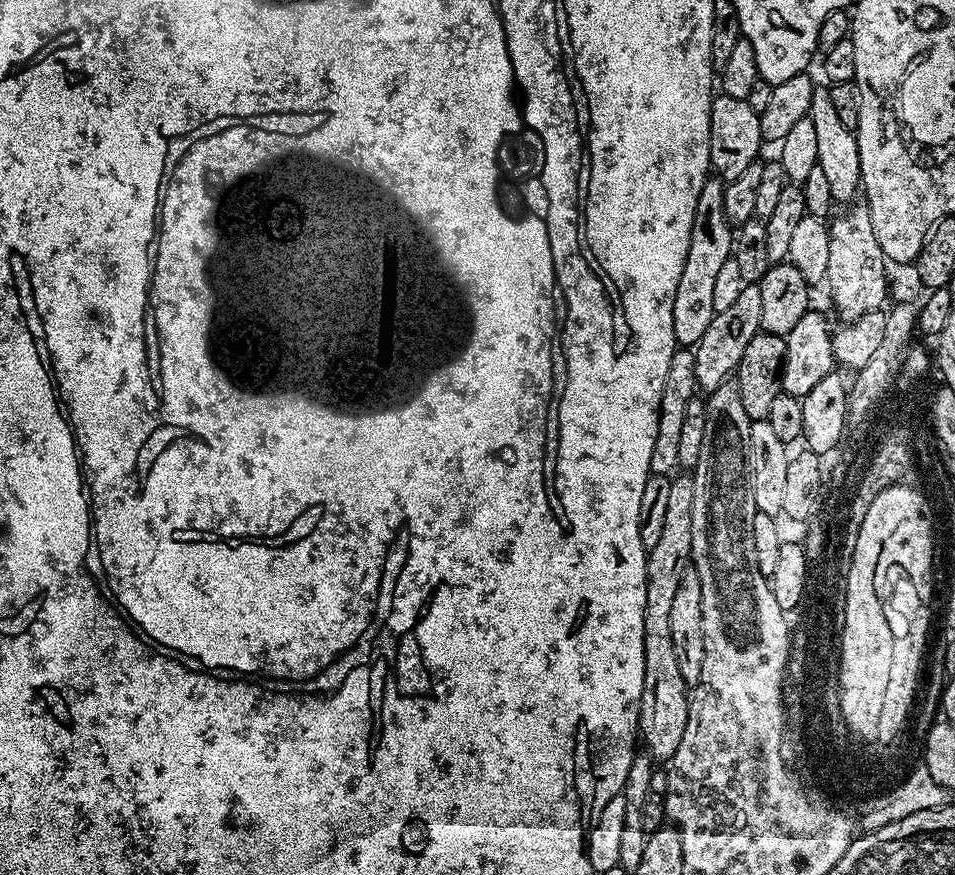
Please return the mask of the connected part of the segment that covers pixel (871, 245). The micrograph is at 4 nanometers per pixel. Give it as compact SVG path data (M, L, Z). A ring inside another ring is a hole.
M853 203L841 212L844 213L836 221L828 224L830 255L826 266L826 288L832 291L832 304L841 316L841 321L847 322L858 319L862 314L881 311L885 307L888 276L884 273L886 258L882 254L882 246L878 246L867 203Z

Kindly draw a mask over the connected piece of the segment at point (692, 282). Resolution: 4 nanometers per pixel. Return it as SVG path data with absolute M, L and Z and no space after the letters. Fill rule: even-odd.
M709 178L702 186L702 194L698 194L686 262L682 266L682 278L678 278L678 290L674 290L674 338L680 346L694 346L706 334L706 326L710 326L717 313L714 310L716 277L723 264L733 259L734 228L726 218L724 185L725 181L719 178Z

